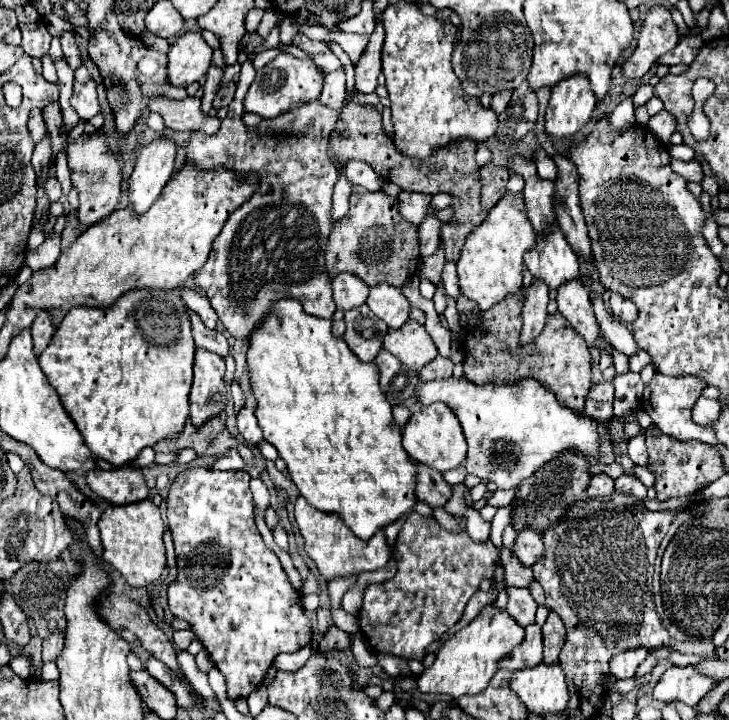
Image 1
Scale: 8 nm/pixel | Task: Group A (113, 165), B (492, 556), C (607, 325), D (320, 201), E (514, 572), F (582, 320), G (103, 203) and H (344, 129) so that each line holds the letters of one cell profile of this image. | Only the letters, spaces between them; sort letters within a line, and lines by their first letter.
A G
B
C
D
E
F
H

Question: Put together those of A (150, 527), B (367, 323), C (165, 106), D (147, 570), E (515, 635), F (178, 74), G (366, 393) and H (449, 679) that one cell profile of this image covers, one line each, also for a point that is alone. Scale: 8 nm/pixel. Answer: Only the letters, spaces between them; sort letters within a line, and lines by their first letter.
A D
B
C
E H
F
G

